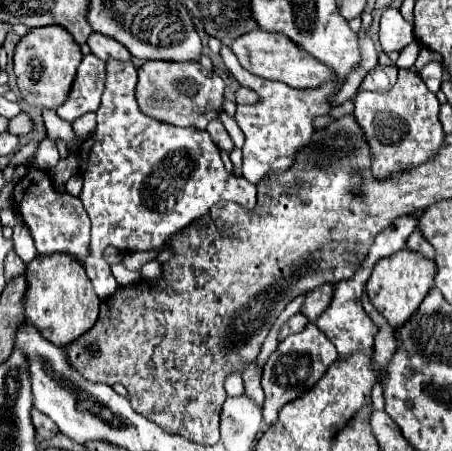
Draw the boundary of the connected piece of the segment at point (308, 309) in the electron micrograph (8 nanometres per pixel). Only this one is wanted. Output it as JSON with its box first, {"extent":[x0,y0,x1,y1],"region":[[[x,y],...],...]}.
{"extent":[301,284,333,322],"region":[[[323,284],[323,286],[311,290],[305,296],[305,302],[301,306],[301,314],[307,316],[309,322],[315,322],[321,316],[321,312],[329,306],[331,296],[333,296],[333,284]]]}

